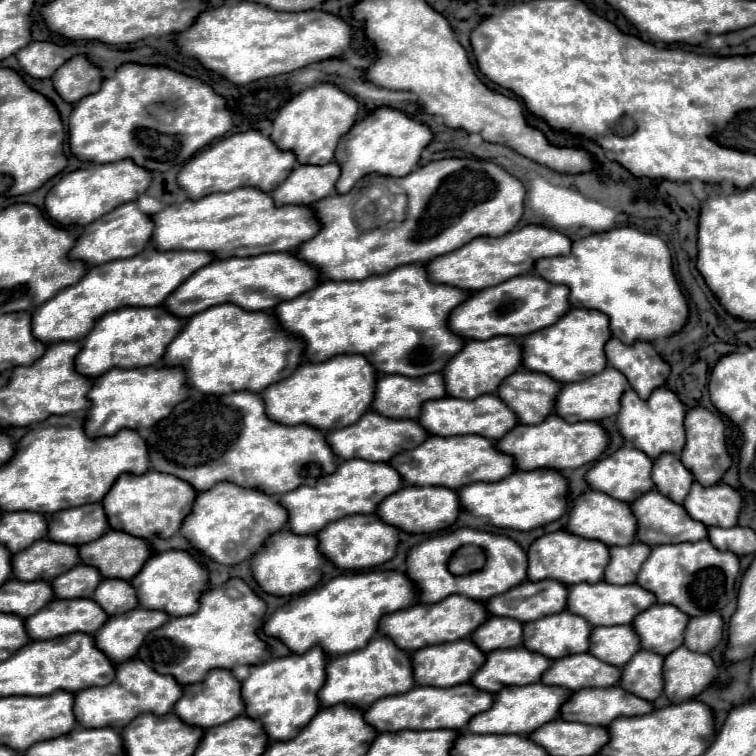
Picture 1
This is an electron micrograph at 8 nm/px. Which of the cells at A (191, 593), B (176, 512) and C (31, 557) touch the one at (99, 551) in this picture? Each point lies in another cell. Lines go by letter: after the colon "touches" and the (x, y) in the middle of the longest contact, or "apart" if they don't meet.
A: touches (142, 567)
B: touches (130, 533)
C: touches (79, 554)

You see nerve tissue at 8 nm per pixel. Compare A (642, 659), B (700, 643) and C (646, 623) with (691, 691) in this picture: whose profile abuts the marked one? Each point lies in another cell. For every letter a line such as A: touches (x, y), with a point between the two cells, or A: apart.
A: touches (663, 675)
B: touches (695, 650)
C: touches (674, 650)

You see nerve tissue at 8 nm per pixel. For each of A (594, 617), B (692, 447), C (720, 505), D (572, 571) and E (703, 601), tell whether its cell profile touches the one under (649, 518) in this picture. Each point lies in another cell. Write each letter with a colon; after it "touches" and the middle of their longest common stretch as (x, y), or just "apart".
A: apart
B: apart
C: touches (693, 518)
D: apart
E: touches (680, 542)

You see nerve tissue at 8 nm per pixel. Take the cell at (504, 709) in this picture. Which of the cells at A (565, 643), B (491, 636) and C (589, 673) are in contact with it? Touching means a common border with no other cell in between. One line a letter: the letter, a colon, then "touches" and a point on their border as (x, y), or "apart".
A: apart
B: apart
C: touches (556, 685)

